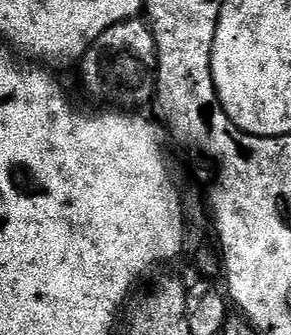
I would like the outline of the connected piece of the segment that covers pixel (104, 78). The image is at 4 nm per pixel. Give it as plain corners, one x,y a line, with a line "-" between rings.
135,17
114,23
91,45
80,60
82,83
94,99
115,95
119,104
146,103
155,98
158,81
158,46
154,30
145,18

